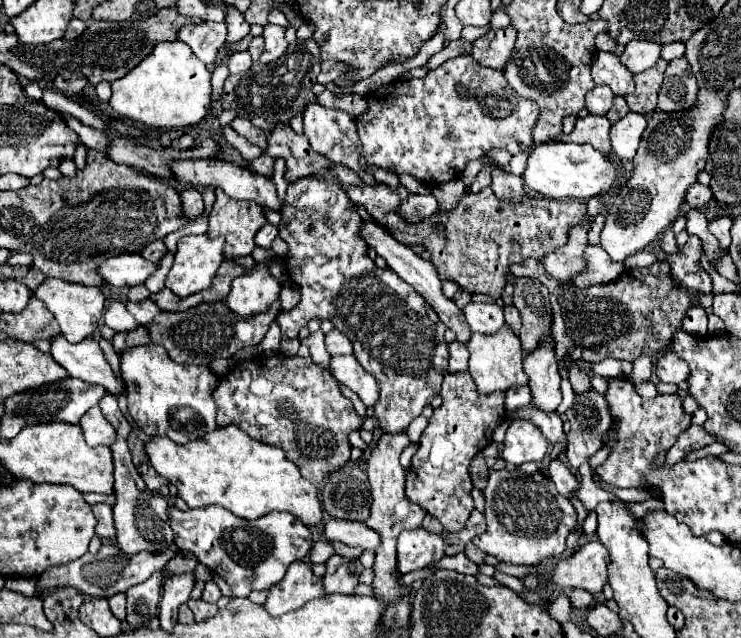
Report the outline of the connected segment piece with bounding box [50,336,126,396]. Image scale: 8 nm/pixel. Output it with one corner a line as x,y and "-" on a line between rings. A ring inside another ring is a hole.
64,336
52,338
52,356
66,368
72,378
80,378
88,384
100,384
112,396
126,394
126,382
116,376
98,342
88,336
78,344
70,344

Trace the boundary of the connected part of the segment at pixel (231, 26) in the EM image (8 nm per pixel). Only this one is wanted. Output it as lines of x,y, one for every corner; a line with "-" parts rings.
234,6
228,8
226,24
228,24
226,44
236,44
236,42
240,42
240,40
250,32
250,24
244,20
244,16
242,16

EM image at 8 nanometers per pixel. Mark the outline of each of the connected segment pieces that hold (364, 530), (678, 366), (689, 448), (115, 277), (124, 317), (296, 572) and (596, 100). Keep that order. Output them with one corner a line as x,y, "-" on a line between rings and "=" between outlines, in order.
332,518
324,526
324,536
330,542
342,542
346,546
360,546
364,550
376,550
380,546
380,534
368,528
364,522
=
666,352
658,358
656,362
656,376
662,382
670,382
670,384
680,384
684,380
688,380
690,376
690,368
684,360
680,360
674,352
=
690,426
684,434
680,434
678,442
670,448
670,452
668,452
668,462
666,462
666,464
668,464
668,466
670,466
670,464
676,464
678,460
686,458
686,456
692,454
692,452
698,452
698,450
710,446
712,442
716,442
714,436
712,436
710,432
704,432
702,426
=
120,254
100,266
100,274
114,288
130,288
144,284
156,270
158,264
146,260
142,254
=
110,302
110,306
104,312
104,324
110,326
114,332
134,332
140,324
136,318
126,310
124,302
=
296,560
288,566
286,576
268,590
264,610
270,616
282,616
286,612
302,608
308,600
324,596
322,578
314,576
310,566
=
596,86
586,96
586,108
590,114
604,116
612,108
612,100
614,100
614,94
610,92
608,86

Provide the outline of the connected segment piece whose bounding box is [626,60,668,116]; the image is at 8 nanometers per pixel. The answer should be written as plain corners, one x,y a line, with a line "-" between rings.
658,60
656,66
634,76
636,90
634,90
634,94
630,94
626,98
632,112
650,116
656,110
656,96
658,96
658,88
662,84
662,74
664,74
666,66
668,66
666,60

